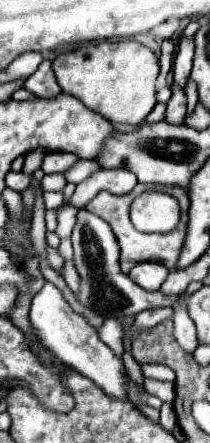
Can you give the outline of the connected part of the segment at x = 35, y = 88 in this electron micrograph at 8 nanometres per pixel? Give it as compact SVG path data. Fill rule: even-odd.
M49 58L43 60L41 66L37 68L37 72L25 80L23 88L27 88L31 94L41 96L41 98L53 98L53 96L57 96L61 92L59 84L55 80L55 74L53 74Z

